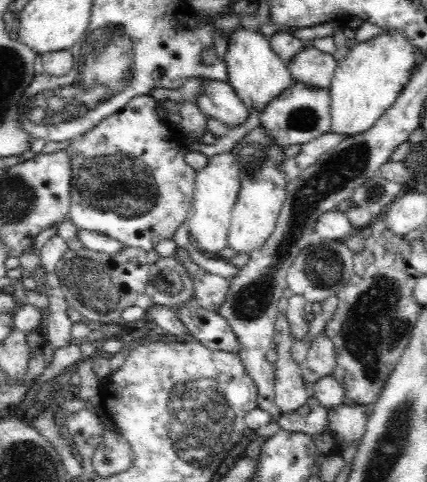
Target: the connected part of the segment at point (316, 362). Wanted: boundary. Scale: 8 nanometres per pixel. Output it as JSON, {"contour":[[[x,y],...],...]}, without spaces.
{"contour":[[[322,331],[308,349],[306,360],[299,365],[301,376],[314,384],[318,379],[332,374],[336,366],[335,346]]]}

